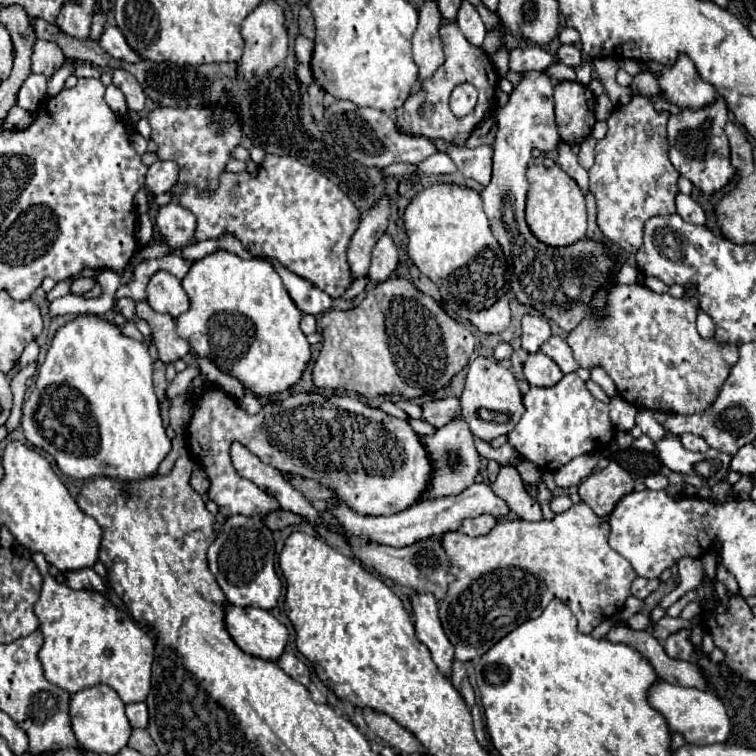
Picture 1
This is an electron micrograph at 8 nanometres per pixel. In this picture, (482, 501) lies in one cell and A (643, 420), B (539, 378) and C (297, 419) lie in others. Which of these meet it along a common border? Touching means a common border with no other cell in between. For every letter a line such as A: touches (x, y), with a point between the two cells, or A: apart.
A: apart
B: apart
C: touches (377, 515)

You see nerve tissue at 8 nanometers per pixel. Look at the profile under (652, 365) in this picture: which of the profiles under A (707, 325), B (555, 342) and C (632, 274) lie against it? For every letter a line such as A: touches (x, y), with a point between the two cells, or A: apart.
A: touches (697, 329)
B: touches (572, 353)
C: touches (631, 284)

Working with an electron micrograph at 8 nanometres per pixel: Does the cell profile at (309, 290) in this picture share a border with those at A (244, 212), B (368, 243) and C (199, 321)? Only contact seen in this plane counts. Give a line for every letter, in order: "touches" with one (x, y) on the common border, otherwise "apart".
A: touches (301, 276)
B: apart
C: touches (284, 287)

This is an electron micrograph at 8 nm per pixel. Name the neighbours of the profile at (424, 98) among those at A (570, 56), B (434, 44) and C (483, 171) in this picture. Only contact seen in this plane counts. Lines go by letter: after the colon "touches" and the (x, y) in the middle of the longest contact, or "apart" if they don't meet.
A: apart
B: touches (443, 53)
C: touches (447, 140)

